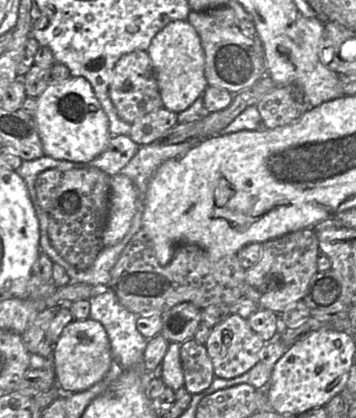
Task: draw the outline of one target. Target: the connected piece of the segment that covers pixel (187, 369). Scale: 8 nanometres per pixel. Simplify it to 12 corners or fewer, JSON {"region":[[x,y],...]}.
{"region":[[193,338],[181,343],[184,388],[191,394],[212,383],[212,361]]}

